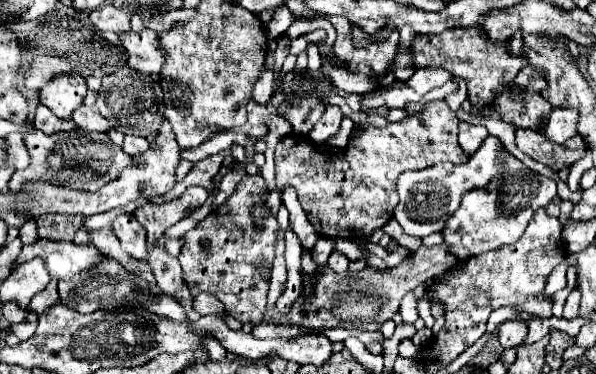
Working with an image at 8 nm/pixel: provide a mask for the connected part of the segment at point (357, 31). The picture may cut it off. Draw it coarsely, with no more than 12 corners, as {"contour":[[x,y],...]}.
{"contour":[[351,24],[351,36],[355,48],[369,44],[381,44],[393,32],[393,28],[367,34],[361,26]]}

